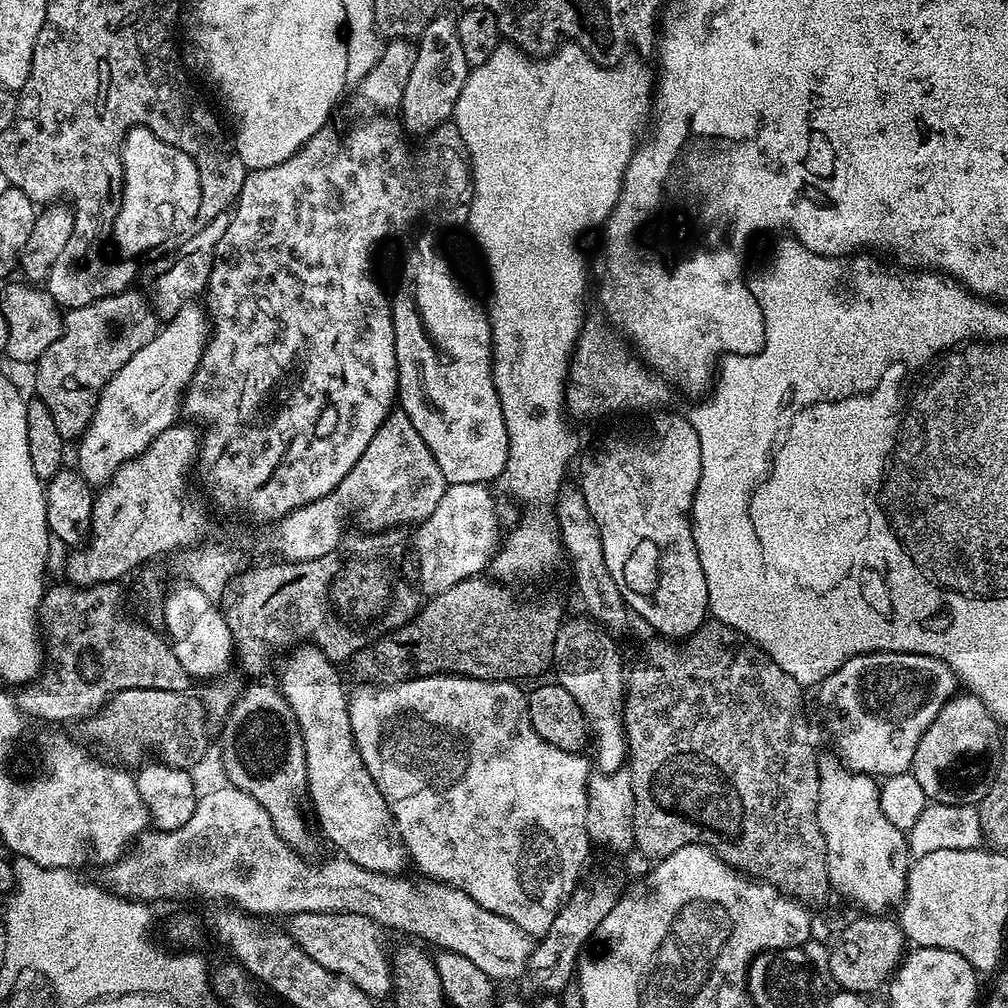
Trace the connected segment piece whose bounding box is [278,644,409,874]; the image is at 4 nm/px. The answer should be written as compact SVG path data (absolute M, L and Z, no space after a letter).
M302 644L299 645L294 651L293 656L287 658L280 674L280 681L278 681L278 687L280 692L287 700L287 704L294 711L295 720L299 724L299 732L303 738L303 750L306 751L306 770L307 770L307 795L309 801L312 800L314 810L316 812L316 820L320 823L320 828L324 831L324 836L337 848L339 855L345 860L353 860L358 866L362 866L366 870L371 872L386 872L389 874L400 874L405 871L404 860L409 859L409 855L406 849L404 849L404 843L400 837L400 831L398 826L394 822L392 817L392 811L386 806L386 802L381 792L377 788L377 784L370 777L370 772L367 770L365 763L361 760L360 751L357 750L356 743L353 742L353 728L350 726L350 718L348 712L348 701L349 697L347 691L344 692L344 688L340 682L340 678L335 670L337 668L335 663L322 654L315 645Z

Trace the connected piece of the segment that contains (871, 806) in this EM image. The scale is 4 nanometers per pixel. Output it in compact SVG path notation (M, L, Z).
M835 759L819 761L818 826L826 838L828 877L835 895L845 896L868 914L880 914L903 897L910 853L906 833L886 819L880 805L880 784L871 776L838 766Z

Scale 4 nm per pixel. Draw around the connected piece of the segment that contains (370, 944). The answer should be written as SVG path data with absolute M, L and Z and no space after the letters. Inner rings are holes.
M299 912L289 917L287 932L295 944L309 954L312 961L325 966L332 973L338 973L347 980L354 982L363 993L375 1000L382 1000L388 992L391 993L393 979L388 976L388 956L384 940L380 936L382 928L368 916L356 915L353 912Z

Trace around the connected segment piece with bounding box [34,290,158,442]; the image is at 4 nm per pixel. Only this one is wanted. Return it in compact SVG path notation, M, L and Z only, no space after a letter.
M136 290L90 302L90 306L71 309L64 316L64 329L58 342L54 342L54 346L36 361L34 371L35 395L46 402L50 414L54 414L58 434L62 434L65 441L75 441L87 430L110 378L122 370L122 366L126 366L146 342L154 339L157 331L158 317L149 297L139 296Z

